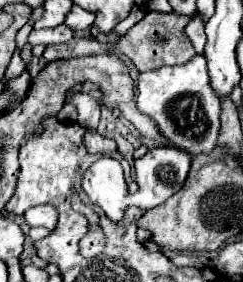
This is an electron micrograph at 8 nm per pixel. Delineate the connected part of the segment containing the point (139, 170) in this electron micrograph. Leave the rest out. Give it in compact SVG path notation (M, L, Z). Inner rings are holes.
M159 146L149 150L143 158L135 160L135 182L139 186L139 192L133 194L133 206L141 208L141 212L153 210L155 206L161 206L167 198L171 198L175 192L181 190L191 166L191 156L183 150L171 148L171 146Z

